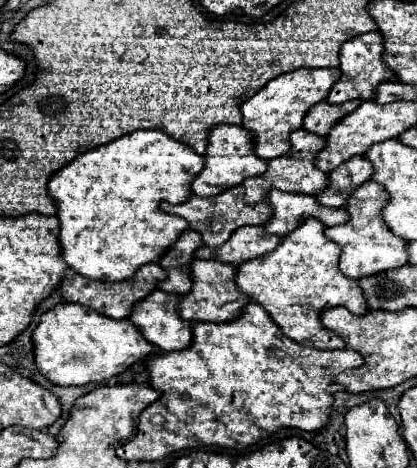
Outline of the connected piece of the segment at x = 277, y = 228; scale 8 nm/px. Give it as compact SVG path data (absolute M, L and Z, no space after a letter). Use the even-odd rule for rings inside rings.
M271 189L271 193L267 193L267 201L273 207L273 215L271 221L267 221L265 229L279 237L297 229L305 217L315 217L325 227L341 225L347 221L347 211L323 207L315 201L313 195L283 193L279 189Z

